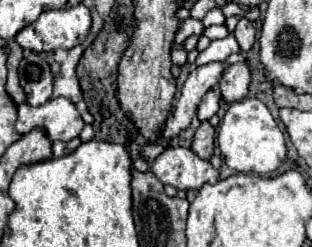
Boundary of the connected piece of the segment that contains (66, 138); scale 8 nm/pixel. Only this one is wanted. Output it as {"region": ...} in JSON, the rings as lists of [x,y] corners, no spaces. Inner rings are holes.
{"region":[[[54,98],[36,108],[30,104],[18,106],[16,132],[28,134],[34,128],[42,128],[52,142],[70,142],[72,138],[80,136],[84,122],[70,100]]]}

